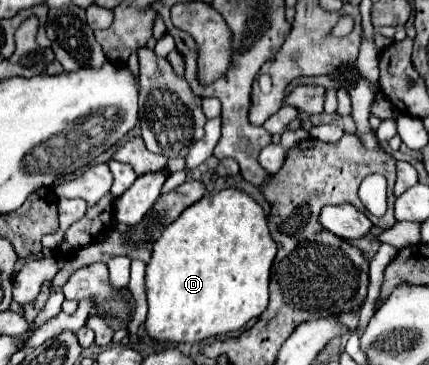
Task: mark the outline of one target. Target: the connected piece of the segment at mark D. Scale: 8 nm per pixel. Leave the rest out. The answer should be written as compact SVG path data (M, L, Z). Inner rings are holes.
M227 188L213 196L203 196L191 208L163 230L163 236L153 244L151 260L145 272L147 290L147 320L145 330L153 342L201 342L243 328L251 318L263 314L269 302L269 274L277 252L267 226L267 216L261 206L245 192Z

